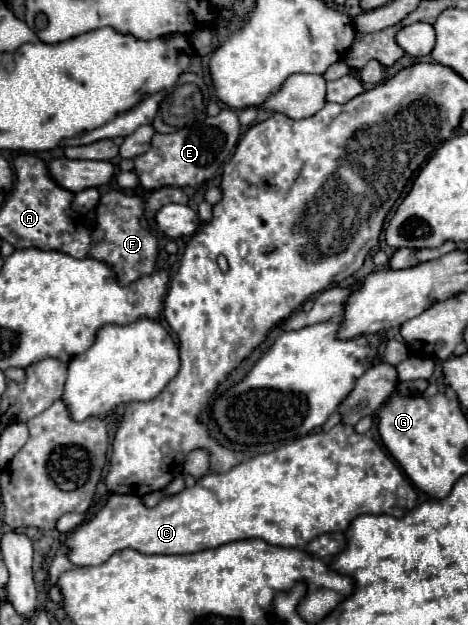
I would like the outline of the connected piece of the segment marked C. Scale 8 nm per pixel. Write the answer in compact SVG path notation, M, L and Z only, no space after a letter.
M336 424L330 432L312 432L312 434L306 434L294 442L288 442L284 446L280 446L278 450L274 452L268 452L268 454L258 454L246 462L240 462L238 466L234 466L230 472L226 474L206 474L202 476L194 488L184 488L182 492L178 494L164 494L162 500L154 506L154 508L148 508L144 506L136 496L122 496L122 494L112 494L108 504L88 522L84 522L82 526L78 526L74 532L70 532L64 540L64 546L68 546L68 560L74 564L74 566L96 566L96 564L102 564L106 562L114 552L118 550L124 550L124 548L132 548L132 550L138 550L142 554L192 554L192 552L200 552L200 550L206 550L206 548L216 548L216 546L222 546L226 542L234 542L234 540L246 540L246 538L260 538L272 546L284 546L284 548L306 548L306 544L310 540L314 540L316 536L320 534L330 534L330 532L346 532L348 526L352 524L354 518L362 516L362 514L388 514L388 516L394 516L394 518L402 518L404 514L408 514L410 510L414 510L416 506L416 490L412 488L412 484L402 476L400 468L394 464L394 460L386 454L386 450L372 438L364 436L364 434L358 434L354 430L354 426L350 424Z

